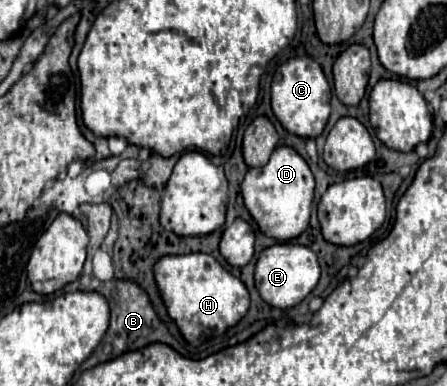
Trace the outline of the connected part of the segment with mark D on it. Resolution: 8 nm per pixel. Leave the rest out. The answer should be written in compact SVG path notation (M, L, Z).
M279 146L273 150L269 162L263 168L249 168L241 182L241 194L249 214L265 236L277 240L291 240L305 232L313 208L313 190L313 172L291 146Z

